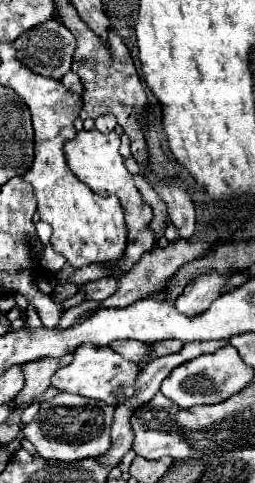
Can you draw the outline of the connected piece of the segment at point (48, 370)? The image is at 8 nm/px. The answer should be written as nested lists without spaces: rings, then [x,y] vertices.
[[[64,355],[62,359],[36,359],[34,363],[26,363],[24,365],[24,377],[26,377],[26,385],[24,389],[16,395],[16,407],[24,407],[28,403],[32,403],[34,397],[38,397],[40,393],[44,393],[50,387],[50,379],[52,375],[70,363],[72,355]]]

